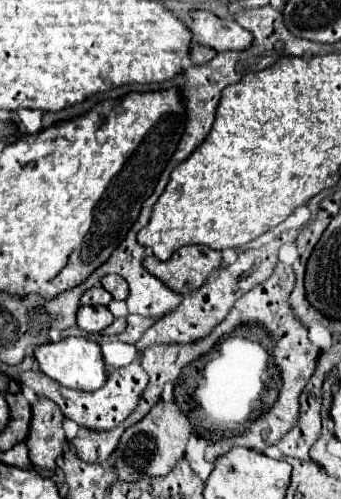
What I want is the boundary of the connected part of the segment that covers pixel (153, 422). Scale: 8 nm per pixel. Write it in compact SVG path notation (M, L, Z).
M158 400L140 422L130 426L122 434L120 444L116 448L116 460L114 460L114 468L118 470L118 476L126 482L140 480L146 476L164 476L184 456L190 432L192 432L192 426L184 410L174 400L170 402Z

